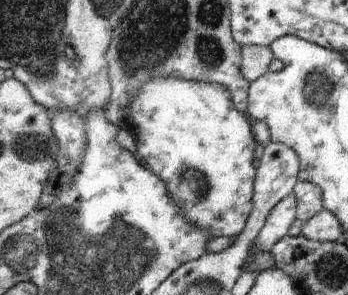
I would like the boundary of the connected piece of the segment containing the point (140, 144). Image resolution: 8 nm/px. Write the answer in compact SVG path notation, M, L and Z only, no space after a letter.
M157 78L148 81L137 93L136 98L132 99L131 107L128 108L131 113L131 124L135 127L135 141L137 146L136 155L140 161L148 167L164 184L170 195L174 206L181 212L183 219L196 230L205 232L210 238L236 238L244 230L245 223L253 211L253 196L255 176L257 169L254 168L254 151L258 143L252 134L250 118L241 115L232 104L229 92L226 87L218 83L210 84L207 82L196 82L193 80L184 80L181 78Z

